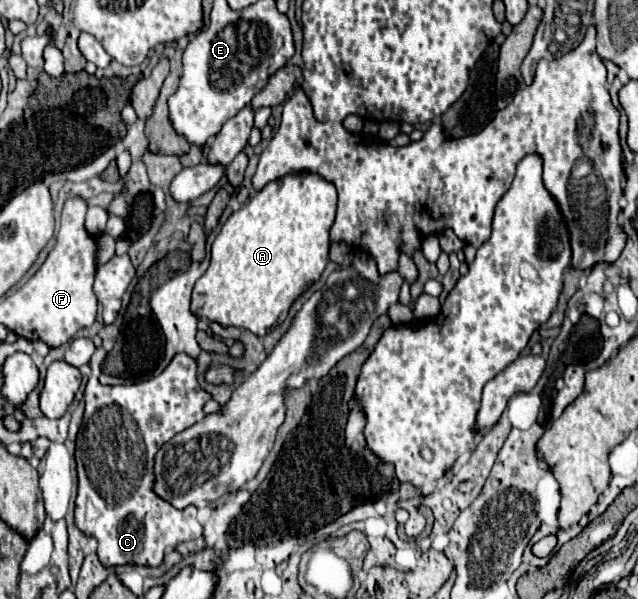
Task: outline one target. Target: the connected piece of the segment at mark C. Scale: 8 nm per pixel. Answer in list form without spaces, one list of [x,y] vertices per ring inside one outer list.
[[[186,354],[174,356],[170,366],[160,376],[154,376],[146,382],[138,382],[130,386],[102,386],[96,376],[88,380],[84,392],[86,412],[76,440],[76,462],[78,462],[76,526],[98,540],[98,558],[102,560],[102,564],[160,566],[166,548],[174,550],[178,542],[196,540],[202,536],[202,526],[196,520],[194,506],[176,510],[174,506],[154,496],[152,466],[154,466],[154,454],[166,440],[170,440],[174,434],[182,432],[182,428],[188,428],[190,424],[196,424],[198,420],[202,420],[202,416],[206,416],[202,408],[208,400],[210,394],[206,394],[198,386],[196,360]]]

